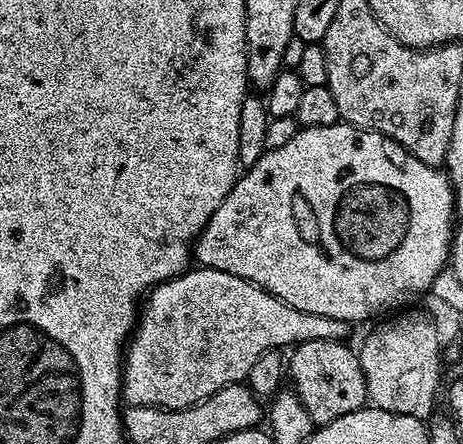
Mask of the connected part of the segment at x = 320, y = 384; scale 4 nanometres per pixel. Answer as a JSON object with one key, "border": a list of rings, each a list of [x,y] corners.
{"border":[[[314,340],[304,344],[294,345],[289,356],[289,384],[301,398],[305,410],[309,410],[309,418],[317,426],[322,426],[341,418],[345,414],[353,414],[357,409],[368,403],[365,374],[359,361],[356,349],[346,348],[346,343],[338,340]]]}

